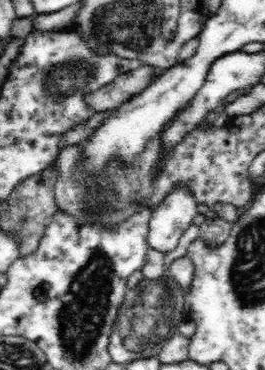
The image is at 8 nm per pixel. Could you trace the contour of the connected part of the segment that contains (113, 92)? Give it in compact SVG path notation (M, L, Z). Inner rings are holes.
M142 63L135 70L118 76L110 84L101 87L85 97L85 103L96 113L112 110L131 101L136 95L143 93L164 70L151 64Z

